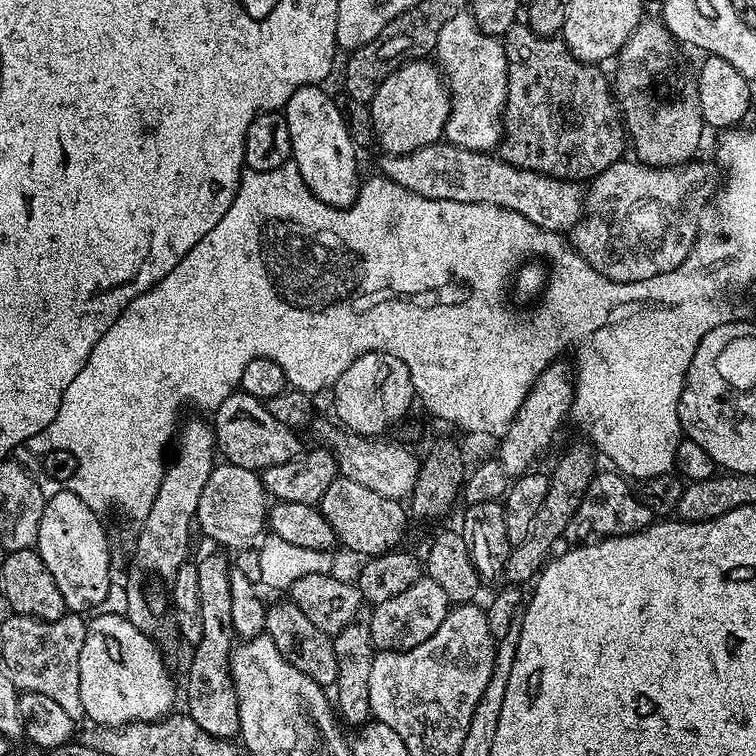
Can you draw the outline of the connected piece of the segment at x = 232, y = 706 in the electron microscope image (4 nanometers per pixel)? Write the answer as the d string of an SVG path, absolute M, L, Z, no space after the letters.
M212 552L195 561L198 570L198 602L202 602L202 638L191 649L192 661L188 664L188 681L184 692L188 695L186 714L206 730L206 734L219 740L232 740L239 733L238 700L232 685L230 659L234 647L234 633L230 612L230 562Z

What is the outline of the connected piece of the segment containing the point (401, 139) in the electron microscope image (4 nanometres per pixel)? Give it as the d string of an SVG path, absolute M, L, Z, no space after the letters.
M427 59L411 60L408 64L402 64L378 86L371 102L372 121L374 122L375 143L380 144L380 152L390 156L410 154L422 146L430 146L437 143L443 137L444 127L450 114L450 102L448 101L448 85L442 75L441 69L435 63Z

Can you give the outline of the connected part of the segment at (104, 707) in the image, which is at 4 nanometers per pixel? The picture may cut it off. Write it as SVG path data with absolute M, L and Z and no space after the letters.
M106 614L104 617L91 617L87 626L86 642L82 642L82 658L78 662L85 717L89 721L92 719L91 723L96 726L120 728L123 724L163 720L169 715L173 711L172 699L176 692L172 689L172 676L160 661L160 652L151 640L153 637L132 625L126 616Z

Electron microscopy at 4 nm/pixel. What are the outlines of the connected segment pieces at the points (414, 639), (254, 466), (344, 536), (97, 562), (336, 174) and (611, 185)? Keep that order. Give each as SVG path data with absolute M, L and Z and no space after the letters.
M424 574L418 582L414 582L414 586L410 586L410 590L375 605L371 611L372 617L367 617L366 623L372 635L373 645L380 650L405 652L408 648L426 642L426 638L430 638L430 634L434 634L434 630L442 626L442 622L448 617L450 602L446 598L446 590L442 590L438 582Z
M239 390L232 392L214 413L215 447L225 461L246 470L261 472L288 458L284 450L297 444L295 431L279 422L258 398Z
M344 476L330 483L330 488L322 495L318 507L326 522L336 532L337 541L341 545L344 543L352 552L361 552L361 557L364 558L393 551L399 545L396 543L403 538L404 527L410 521L409 513L401 501L382 497Z
M56 490L53 496L51 493L44 501L35 549L42 562L46 562L46 570L50 570L54 582L58 582L64 607L72 614L91 613L98 602L105 600L106 592L114 583L108 536L100 520L103 520L101 513L82 502L74 491Z
M307 84L290 94L282 111L290 126L292 159L295 160L306 186L322 202L335 208L349 208L360 192L362 175L356 169L356 143L346 134L340 105L324 93L323 87Z
M621 158L593 176L586 188L584 215L570 233L571 247L598 274L619 284L642 282L674 270L696 246L700 215L718 191L717 165L696 163L651 168L635 158Z

